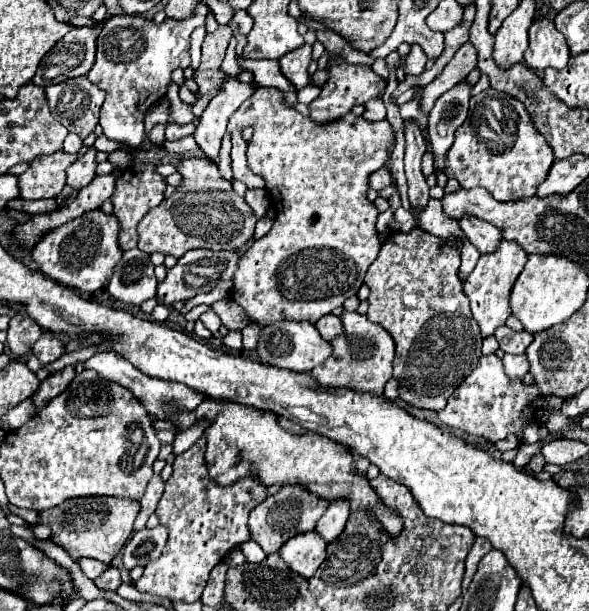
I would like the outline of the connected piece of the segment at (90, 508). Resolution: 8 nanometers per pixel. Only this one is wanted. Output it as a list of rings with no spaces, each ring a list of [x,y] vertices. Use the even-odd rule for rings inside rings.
[[[84,496],[66,500],[62,506],[56,506],[54,510],[40,512],[40,524],[48,524],[52,528],[52,542],[62,546],[74,560],[88,556],[104,564],[110,564],[110,560],[130,538],[138,510],[138,500],[118,496]]]

